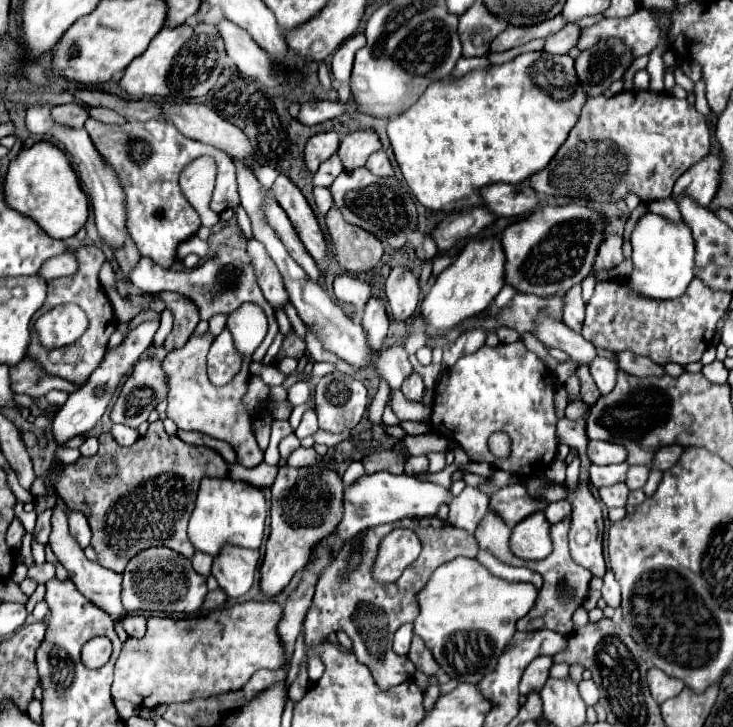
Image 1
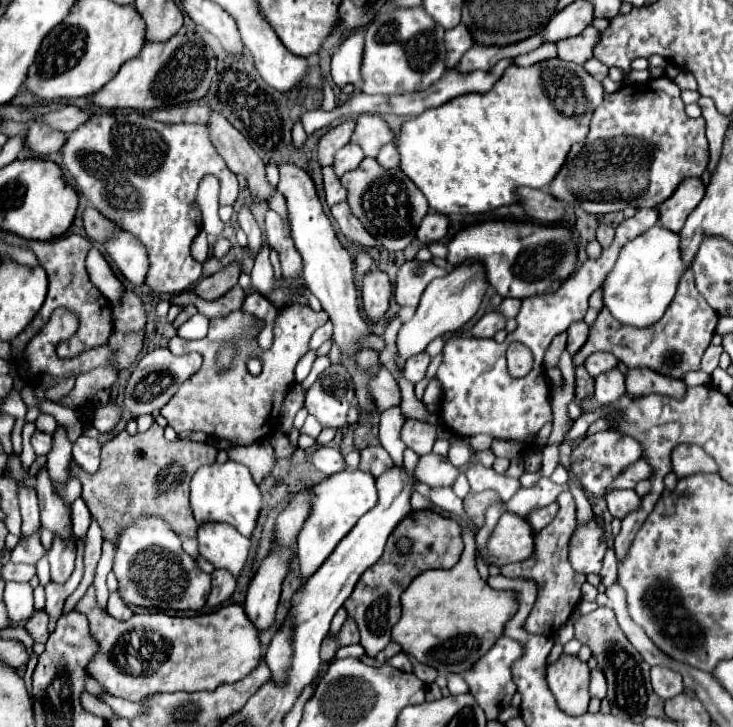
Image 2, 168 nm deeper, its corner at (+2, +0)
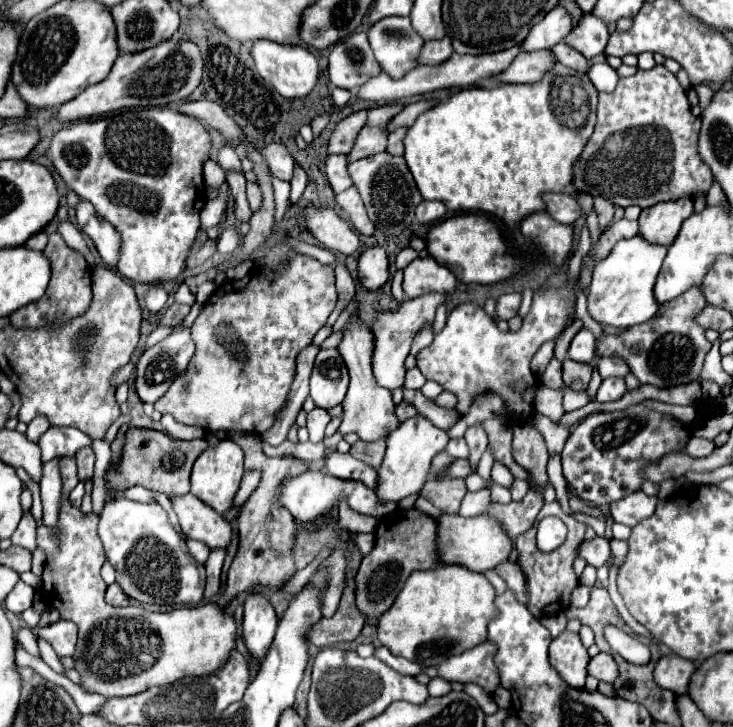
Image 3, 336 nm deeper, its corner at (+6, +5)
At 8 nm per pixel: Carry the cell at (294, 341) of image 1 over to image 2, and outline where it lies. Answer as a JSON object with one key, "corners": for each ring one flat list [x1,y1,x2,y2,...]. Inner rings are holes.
{"corners":[[286,305,278,309,274,319,274,343,268,351,258,347,258,335,254,333,254,323,258,319,252,313,244,313,242,309,230,311,224,317,216,317,210,321,210,331,200,341,186,341,180,337,170,339,168,347,172,353,190,353,198,351,204,357,202,367,180,385,176,395,162,407,160,415,166,417,168,425,172,425,178,433,186,431,204,431,212,437,224,437,236,445,252,445,262,439,264,433,274,429,278,421,280,405,290,391,294,379,294,367,300,357,308,351,310,337,314,331,328,321,326,311,312,311,308,305],[234,339,238,351,234,355,234,363,226,369,218,367,218,349,224,341],[258,355,264,361,264,369,258,377,250,375,246,369,246,359]]}

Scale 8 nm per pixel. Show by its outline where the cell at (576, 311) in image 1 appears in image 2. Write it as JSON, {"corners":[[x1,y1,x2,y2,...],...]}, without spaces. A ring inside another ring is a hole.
{"corners":[[578,321,576,325,570,325,568,329,568,353,570,355,576,355,580,351,580,347,586,343,588,339,588,325,584,321]]}

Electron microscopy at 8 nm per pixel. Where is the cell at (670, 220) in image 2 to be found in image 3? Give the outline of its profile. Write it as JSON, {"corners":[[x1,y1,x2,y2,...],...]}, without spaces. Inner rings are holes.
{"corners":[[690,198,668,200,654,204,652,208,642,210,640,222,640,236,644,236,652,244,672,244,680,232,682,222,694,212,694,202]]}

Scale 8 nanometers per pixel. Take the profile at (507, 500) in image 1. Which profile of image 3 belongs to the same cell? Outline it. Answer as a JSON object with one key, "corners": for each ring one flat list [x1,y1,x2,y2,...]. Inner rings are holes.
{"corners":[[462,478,452,480,426,480,424,488,420,490,424,498,428,498,436,508,440,508,446,514,458,514,460,502,466,496,466,484]]}

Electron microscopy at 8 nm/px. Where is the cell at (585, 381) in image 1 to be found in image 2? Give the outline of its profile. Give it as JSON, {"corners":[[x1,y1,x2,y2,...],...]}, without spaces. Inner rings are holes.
{"corners":[[584,365,576,367,576,397,580,401,590,399,594,395,594,377,584,369]]}

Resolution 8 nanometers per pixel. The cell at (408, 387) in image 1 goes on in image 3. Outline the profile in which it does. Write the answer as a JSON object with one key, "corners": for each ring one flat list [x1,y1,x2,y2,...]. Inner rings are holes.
{"corners":[[424,326,418,334,416,334,416,338,414,338,414,342,412,342,412,350,410,350,410,354,412,356,416,356,420,350,424,350,424,348,428,348,428,344,432,344,432,340,434,340,434,334,432,334,432,328,430,326]]}

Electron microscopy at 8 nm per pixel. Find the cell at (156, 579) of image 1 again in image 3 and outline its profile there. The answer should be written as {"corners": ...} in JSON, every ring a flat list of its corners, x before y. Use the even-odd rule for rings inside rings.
{"corners":[[118,496,106,502,98,534,104,542,106,560,116,570,116,582,132,600,146,604,198,604,202,600,202,570,160,504,142,504]]}

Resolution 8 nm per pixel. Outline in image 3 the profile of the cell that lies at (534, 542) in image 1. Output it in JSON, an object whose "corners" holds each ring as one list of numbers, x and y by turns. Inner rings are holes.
{"corners":[[444,514,438,518,438,556,440,556,440,562,464,564,468,570,484,572,484,570,494,568,496,564,508,560,512,548,514,548,514,540,508,534,504,534,500,524,496,524,496,520,492,520,492,516,488,516,488,514,474,516,474,518]]}

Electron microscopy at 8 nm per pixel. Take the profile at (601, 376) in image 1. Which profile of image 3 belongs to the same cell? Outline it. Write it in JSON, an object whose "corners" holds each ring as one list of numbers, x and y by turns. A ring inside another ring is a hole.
{"corners":[[606,378,606,380,600,384,600,388,598,388,596,400,598,400,598,402,612,402,612,400,618,400,624,392,626,392,624,378]]}

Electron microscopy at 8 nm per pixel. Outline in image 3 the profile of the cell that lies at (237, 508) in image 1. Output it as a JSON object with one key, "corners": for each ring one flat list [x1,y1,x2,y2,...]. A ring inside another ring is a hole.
{"corners":[[222,440,216,448,206,448,194,462,192,476,190,476,192,482,190,492,224,516,224,512,230,512,234,508,234,496,240,488,242,474,244,474,244,454,240,446,234,444,232,440]]}

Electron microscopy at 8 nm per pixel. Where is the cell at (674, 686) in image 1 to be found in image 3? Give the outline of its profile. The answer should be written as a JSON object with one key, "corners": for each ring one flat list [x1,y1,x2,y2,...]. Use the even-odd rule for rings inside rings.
{"corners":[[666,656,656,662,654,682,660,688,670,690,676,696,680,696,688,690,688,684,690,684,694,670,696,670,696,666,690,660,680,658,680,656]]}

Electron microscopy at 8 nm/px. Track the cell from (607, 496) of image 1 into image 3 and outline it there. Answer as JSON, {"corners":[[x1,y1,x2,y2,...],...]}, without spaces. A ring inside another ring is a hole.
{"corners":[[632,492,632,496,624,496,624,500,610,504,610,514,616,522,626,526,636,526,640,520,652,516,658,498,646,496,644,492]]}

